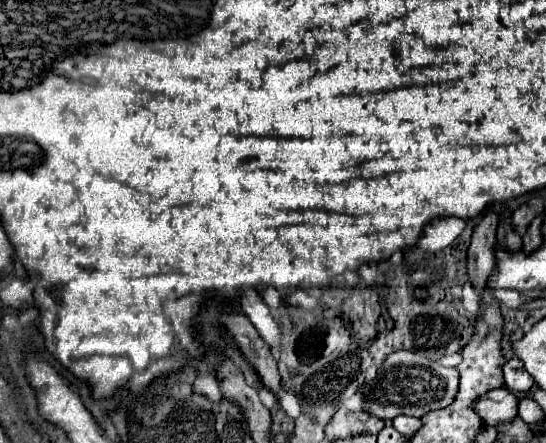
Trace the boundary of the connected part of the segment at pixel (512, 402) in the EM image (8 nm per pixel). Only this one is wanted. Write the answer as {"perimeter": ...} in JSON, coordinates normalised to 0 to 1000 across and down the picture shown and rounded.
{"perimeter":[[[929,876],[896,880],[885,898],[874,903],[870,930],[885,944],[892,962],[914,962],[943,948],[951,921],[951,898]]]}

